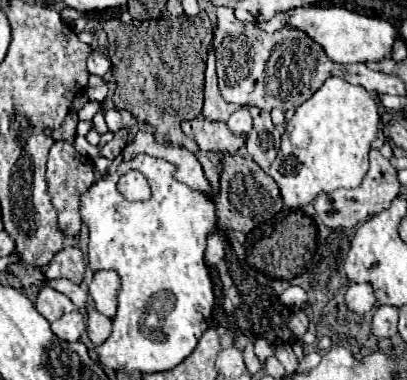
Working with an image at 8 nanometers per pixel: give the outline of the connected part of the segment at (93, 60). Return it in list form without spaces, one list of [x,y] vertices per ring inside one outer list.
[[[95,47],[87,59],[87,69],[93,75],[105,75],[109,71],[111,63],[107,59],[107,55],[103,53],[103,47]]]

